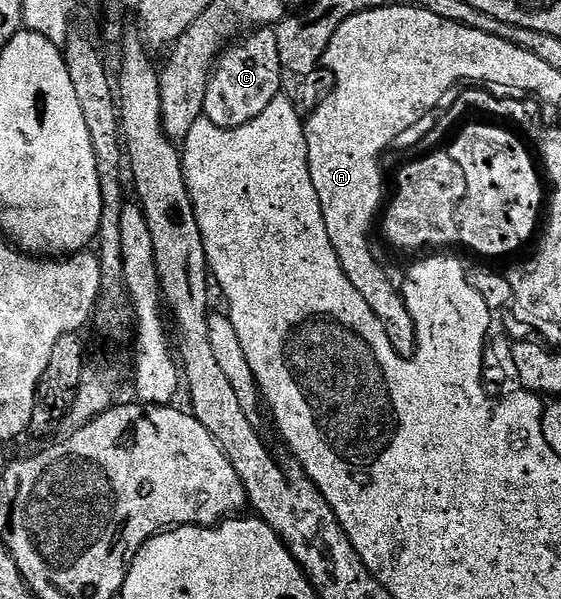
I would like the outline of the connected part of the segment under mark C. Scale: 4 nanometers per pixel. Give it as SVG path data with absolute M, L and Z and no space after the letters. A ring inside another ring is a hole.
M259 28L227 45L222 51L210 76L202 113L212 120L212 124L225 130L240 128L256 120L256 116L260 116L264 108L272 104L276 95L283 93L282 82L284 75L280 64L280 48L276 44L274 30Z

